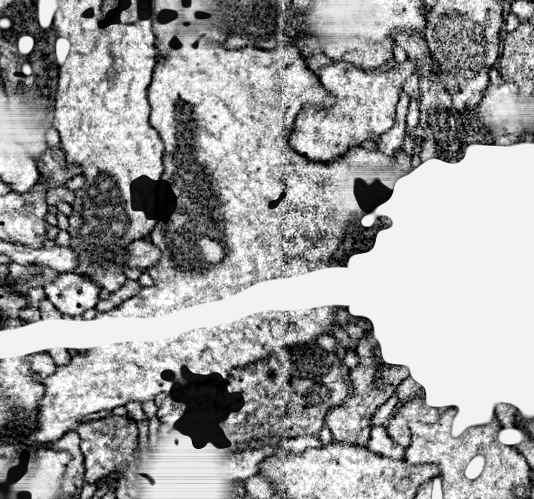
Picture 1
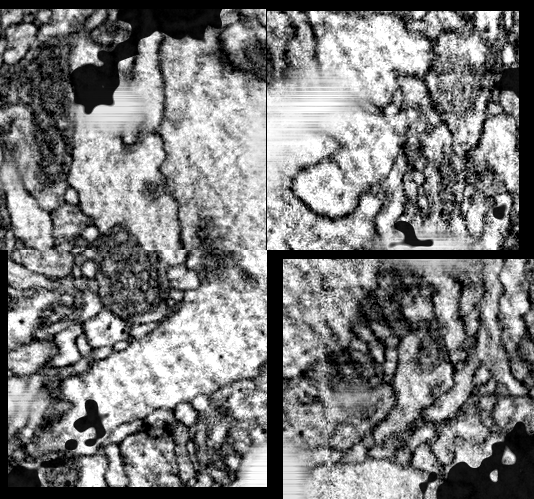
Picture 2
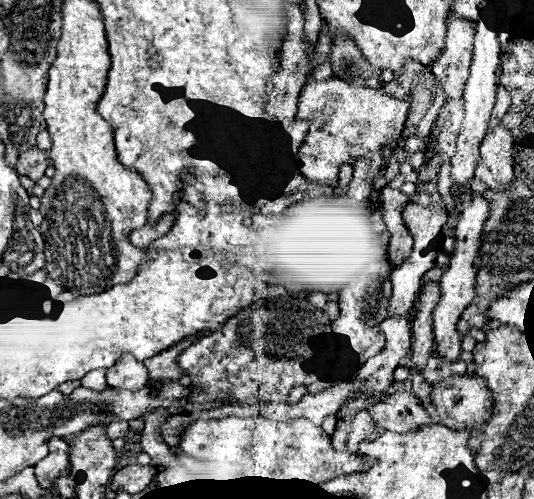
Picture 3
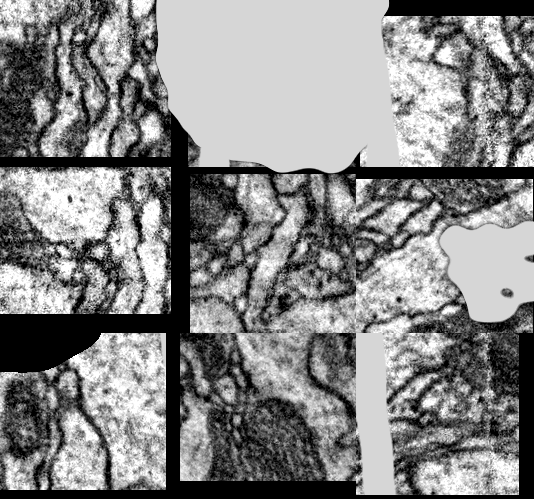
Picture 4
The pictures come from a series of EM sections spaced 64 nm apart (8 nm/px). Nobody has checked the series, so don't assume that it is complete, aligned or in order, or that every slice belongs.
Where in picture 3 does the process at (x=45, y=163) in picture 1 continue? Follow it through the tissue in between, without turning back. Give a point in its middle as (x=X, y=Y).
(x=33, y=164)

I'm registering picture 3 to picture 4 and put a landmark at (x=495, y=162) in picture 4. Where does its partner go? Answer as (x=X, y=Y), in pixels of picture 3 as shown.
(x=279, y=104)

